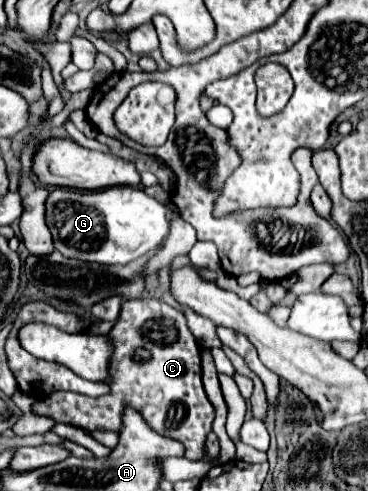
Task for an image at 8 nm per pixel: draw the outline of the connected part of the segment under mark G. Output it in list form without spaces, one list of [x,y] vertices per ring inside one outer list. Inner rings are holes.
[[[51,187],[45,203],[45,221],[61,255],[103,265],[127,265],[153,251],[167,235],[165,205],[139,187],[109,187],[87,193],[67,187]]]

